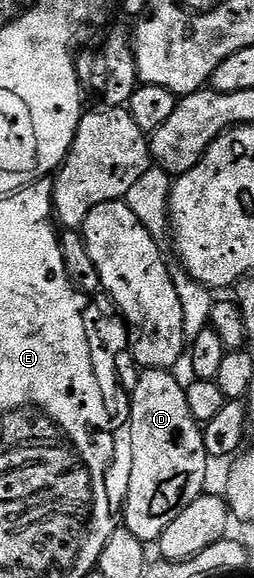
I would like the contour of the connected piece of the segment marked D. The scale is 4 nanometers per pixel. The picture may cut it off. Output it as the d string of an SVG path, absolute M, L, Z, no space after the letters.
M145 369L136 379L136 387L130 391L132 398L132 427L128 438L132 441L132 467L128 470L128 499L124 502L123 525L145 544L155 543L162 532L182 512L182 508L205 493L204 481L208 478L210 459L204 443L201 423L190 416L190 406L186 404L185 383L175 378L172 370Z

